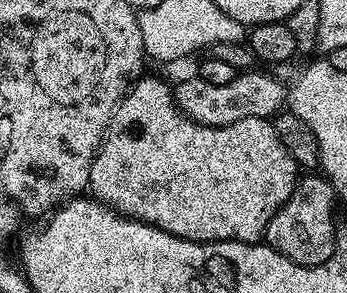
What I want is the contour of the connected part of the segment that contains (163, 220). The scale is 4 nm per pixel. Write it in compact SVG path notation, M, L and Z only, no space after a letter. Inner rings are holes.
M145 74L136 80L128 89L128 94L123 95L116 109L112 113L112 118L108 120L108 129L104 132L100 150L96 152L92 168L90 169L90 191L101 203L106 204L114 211L128 216L129 219L139 219L141 223L149 223L158 229L162 229L171 235L177 235L190 241L199 243L217 243L227 239L237 239L239 243L259 243L264 239L264 231L268 228L270 217L278 213L278 209L290 197L290 193L298 182L298 168L294 157L286 153L282 141L278 141L278 133L275 126L269 120L258 117L246 117L246 121L234 121L234 125L225 127L207 127L198 125L190 121L184 112L176 106L176 96L171 86L167 87L156 75Z

